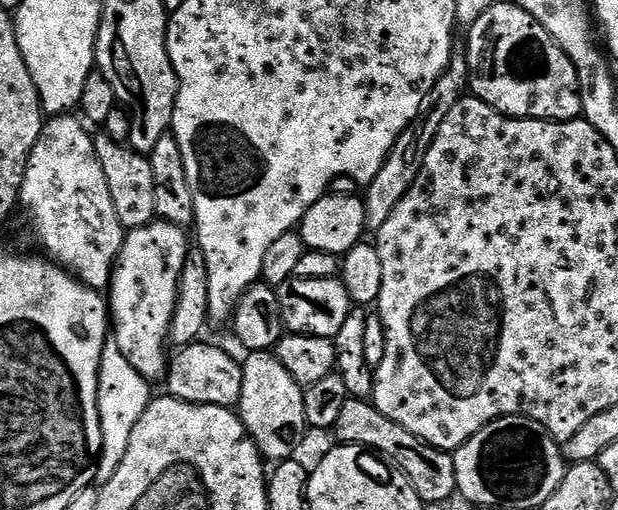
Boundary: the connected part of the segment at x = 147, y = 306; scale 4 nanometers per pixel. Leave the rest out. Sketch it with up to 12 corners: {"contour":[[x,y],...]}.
{"contour":[[167,220],[123,237],[109,328],[162,381],[189,241]]}

